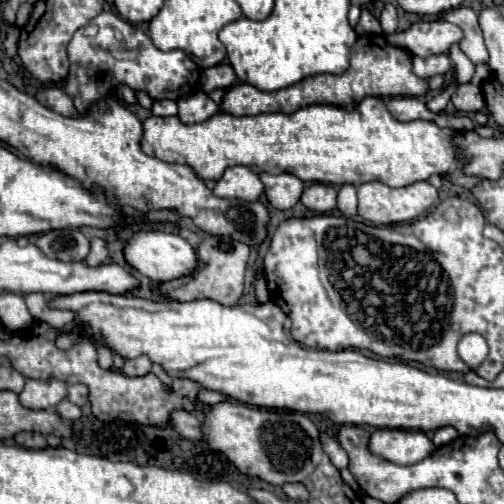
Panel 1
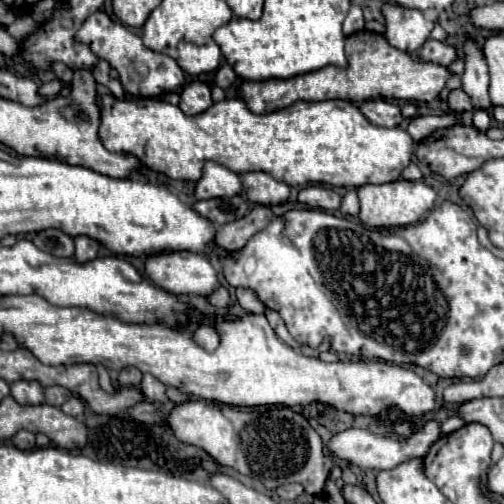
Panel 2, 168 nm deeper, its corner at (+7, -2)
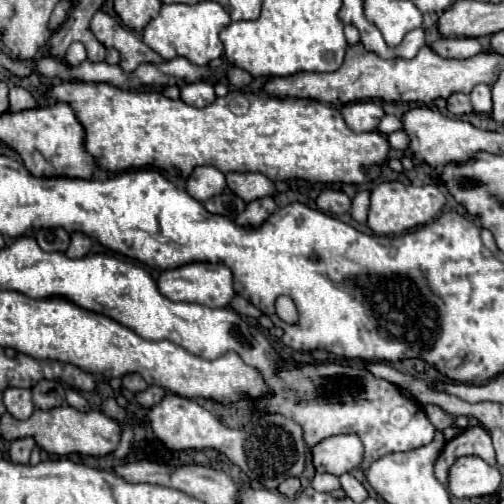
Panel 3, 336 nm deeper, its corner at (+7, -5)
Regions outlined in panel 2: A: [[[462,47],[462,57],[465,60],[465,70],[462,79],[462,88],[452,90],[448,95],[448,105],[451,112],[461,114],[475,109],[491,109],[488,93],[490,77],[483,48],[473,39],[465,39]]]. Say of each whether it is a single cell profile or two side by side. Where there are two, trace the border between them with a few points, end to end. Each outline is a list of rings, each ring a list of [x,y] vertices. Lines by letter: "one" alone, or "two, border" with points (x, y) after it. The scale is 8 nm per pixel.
A: two, border (463, 88), (471, 99), (474, 109)

